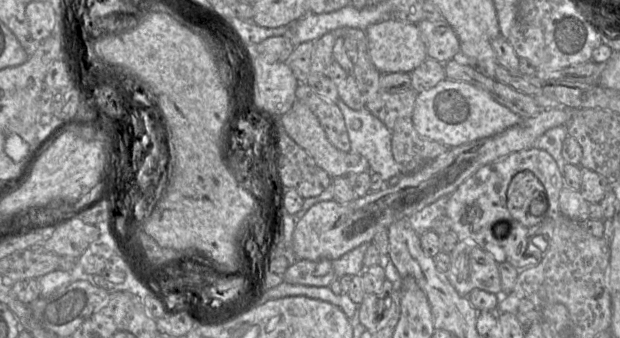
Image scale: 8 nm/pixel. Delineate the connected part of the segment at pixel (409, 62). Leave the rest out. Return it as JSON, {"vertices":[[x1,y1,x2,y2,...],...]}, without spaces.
{"vertices":[[388,19,365,29,370,58,380,73,410,73,426,59,427,52,417,24]]}

